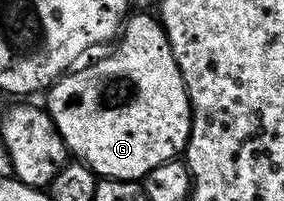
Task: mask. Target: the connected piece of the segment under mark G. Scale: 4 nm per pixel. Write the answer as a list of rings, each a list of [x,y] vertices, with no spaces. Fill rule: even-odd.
[[[134,16],[108,56],[92,68],[72,71],[71,82],[50,85],[45,107],[72,157],[87,164],[98,177],[139,182],[188,147],[193,136],[193,104],[160,21]],[[61,92],[67,97],[67,108],[61,108]]]

